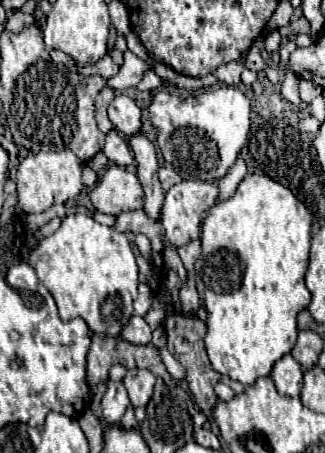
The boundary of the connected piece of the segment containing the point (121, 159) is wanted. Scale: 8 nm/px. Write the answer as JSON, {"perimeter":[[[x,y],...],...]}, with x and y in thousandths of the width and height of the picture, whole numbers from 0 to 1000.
{"perimeter":[[[342,285],[329,298],[323,298],[323,325],[317,325],[317,338],[329,342],[335,355],[372,364],[372,369],[391,369],[397,360],[409,360],[409,342],[403,342],[403,329],[391,320],[391,311],[354,289]]]}

